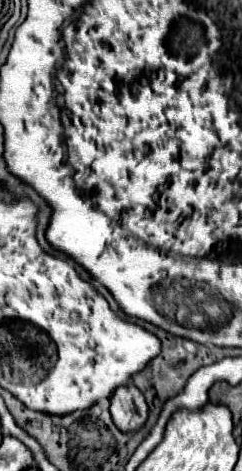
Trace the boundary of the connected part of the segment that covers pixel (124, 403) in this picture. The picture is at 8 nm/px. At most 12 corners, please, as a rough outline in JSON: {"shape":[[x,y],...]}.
{"shape":[[130,382],[110,396],[110,414],[124,432],[148,418],[142,392]]}

